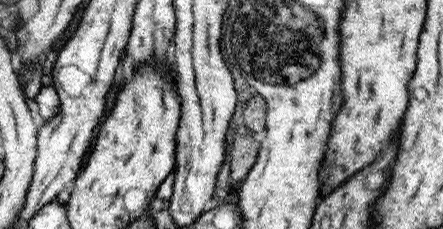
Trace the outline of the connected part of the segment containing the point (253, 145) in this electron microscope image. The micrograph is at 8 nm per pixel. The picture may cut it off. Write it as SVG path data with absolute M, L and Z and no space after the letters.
M240 126L236 132L236 138L234 138L230 152L230 156L232 156L230 176L236 182L244 181L246 175L255 165L261 144L253 136L254 132L247 126L246 128Z

